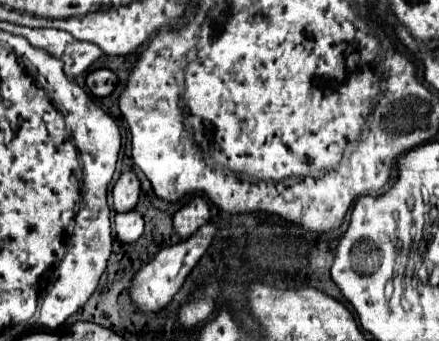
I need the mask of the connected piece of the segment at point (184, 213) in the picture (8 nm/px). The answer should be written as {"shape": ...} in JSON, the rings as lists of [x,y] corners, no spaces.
{"shape":[[[197,197],[175,213],[173,233],[179,239],[189,239],[205,223],[209,223],[209,207],[207,207],[207,201],[203,197]]]}

